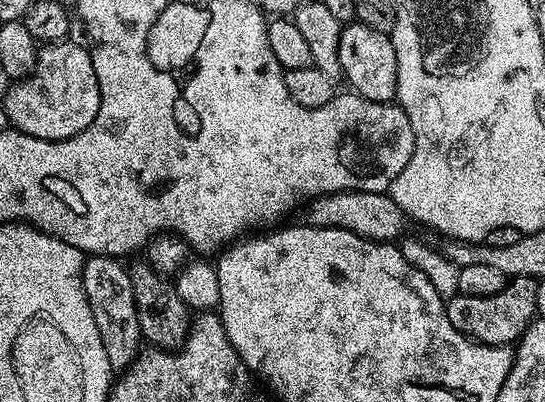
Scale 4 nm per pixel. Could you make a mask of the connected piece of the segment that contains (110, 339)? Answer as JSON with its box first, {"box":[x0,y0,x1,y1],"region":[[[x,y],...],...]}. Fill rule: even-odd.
{"box":[82,256,143,374],"region":[[[90,256],[82,265],[82,285],[100,330],[100,342],[108,353],[108,362],[115,373],[121,374],[130,367],[143,347],[140,318],[136,314],[136,298],[130,277],[130,268],[121,259],[112,256]]]}

